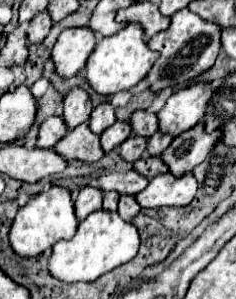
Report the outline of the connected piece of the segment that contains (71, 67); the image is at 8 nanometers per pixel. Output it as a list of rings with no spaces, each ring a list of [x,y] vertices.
[[[90,27],[64,29],[52,49],[56,71],[62,77],[76,75],[86,65],[86,57],[90,57],[90,53],[94,51],[96,41],[98,37]]]

